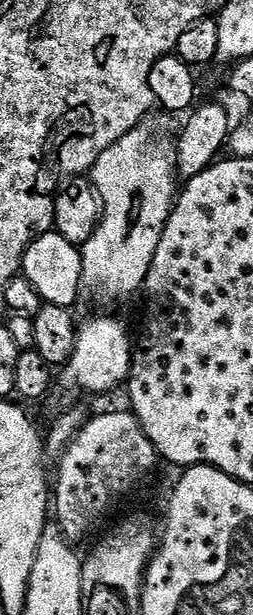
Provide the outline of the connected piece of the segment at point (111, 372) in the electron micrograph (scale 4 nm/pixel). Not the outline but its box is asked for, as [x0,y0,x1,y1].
[58,321,134,393]

